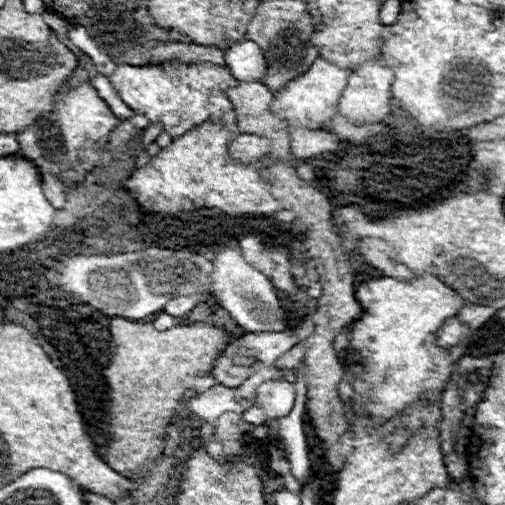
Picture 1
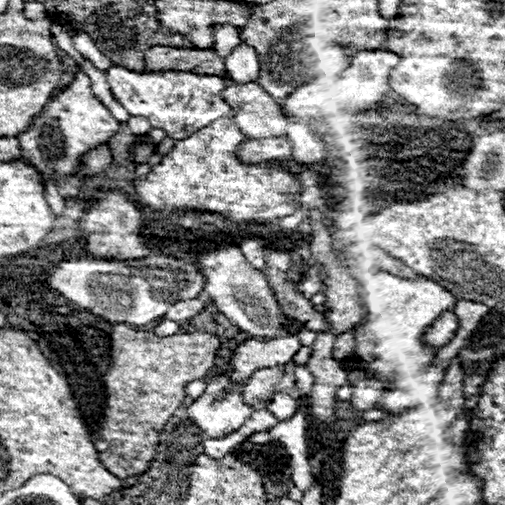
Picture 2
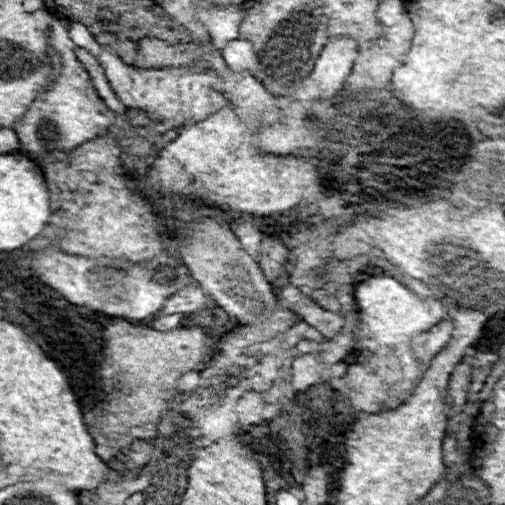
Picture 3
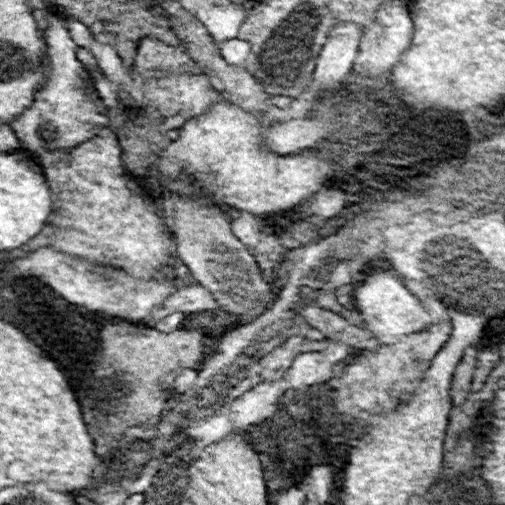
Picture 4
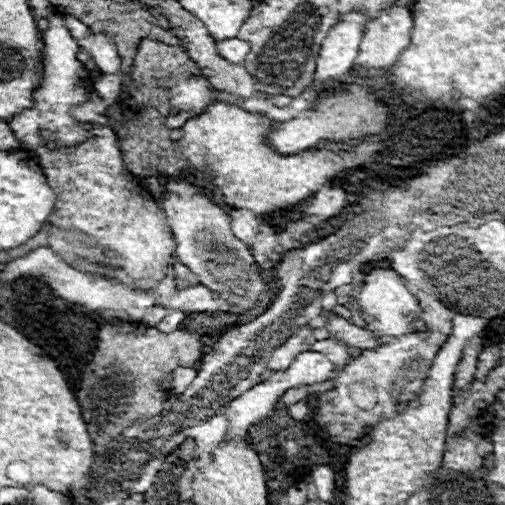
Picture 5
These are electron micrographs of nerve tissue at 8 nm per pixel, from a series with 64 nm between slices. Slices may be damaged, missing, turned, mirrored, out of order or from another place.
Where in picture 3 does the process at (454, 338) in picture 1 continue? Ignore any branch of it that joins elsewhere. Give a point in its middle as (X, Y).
(428, 345)

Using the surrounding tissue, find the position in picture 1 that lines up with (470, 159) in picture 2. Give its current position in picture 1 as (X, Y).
(472, 165)

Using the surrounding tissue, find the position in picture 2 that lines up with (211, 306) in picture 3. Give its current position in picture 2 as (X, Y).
(213, 312)

